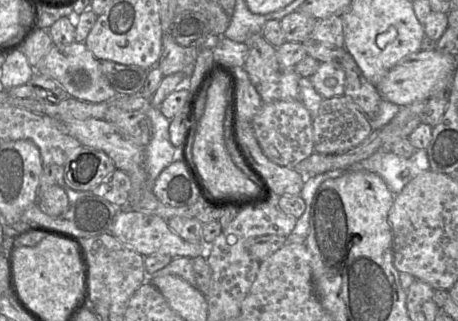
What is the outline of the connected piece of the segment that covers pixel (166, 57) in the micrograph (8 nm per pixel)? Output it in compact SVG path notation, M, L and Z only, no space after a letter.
M170 33L162 34L162 52L157 67L164 77L181 72L189 79L194 72L198 54L199 51L193 46L178 45Z

